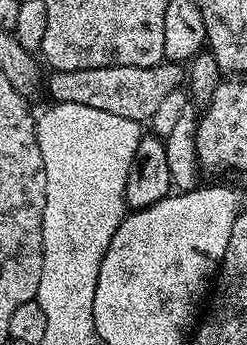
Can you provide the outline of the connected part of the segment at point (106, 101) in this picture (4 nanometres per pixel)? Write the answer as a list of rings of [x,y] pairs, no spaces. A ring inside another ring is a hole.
[[[166,60],[149,68],[133,68],[132,66],[106,66],[105,68],[77,68],[76,70],[56,70],[45,78],[45,94],[51,97],[52,103],[85,104],[85,108],[98,108],[101,112],[110,112],[112,116],[125,116],[125,120],[133,120],[140,124],[150,123],[153,112],[169,92],[180,89],[185,82],[185,70],[180,63]]]

